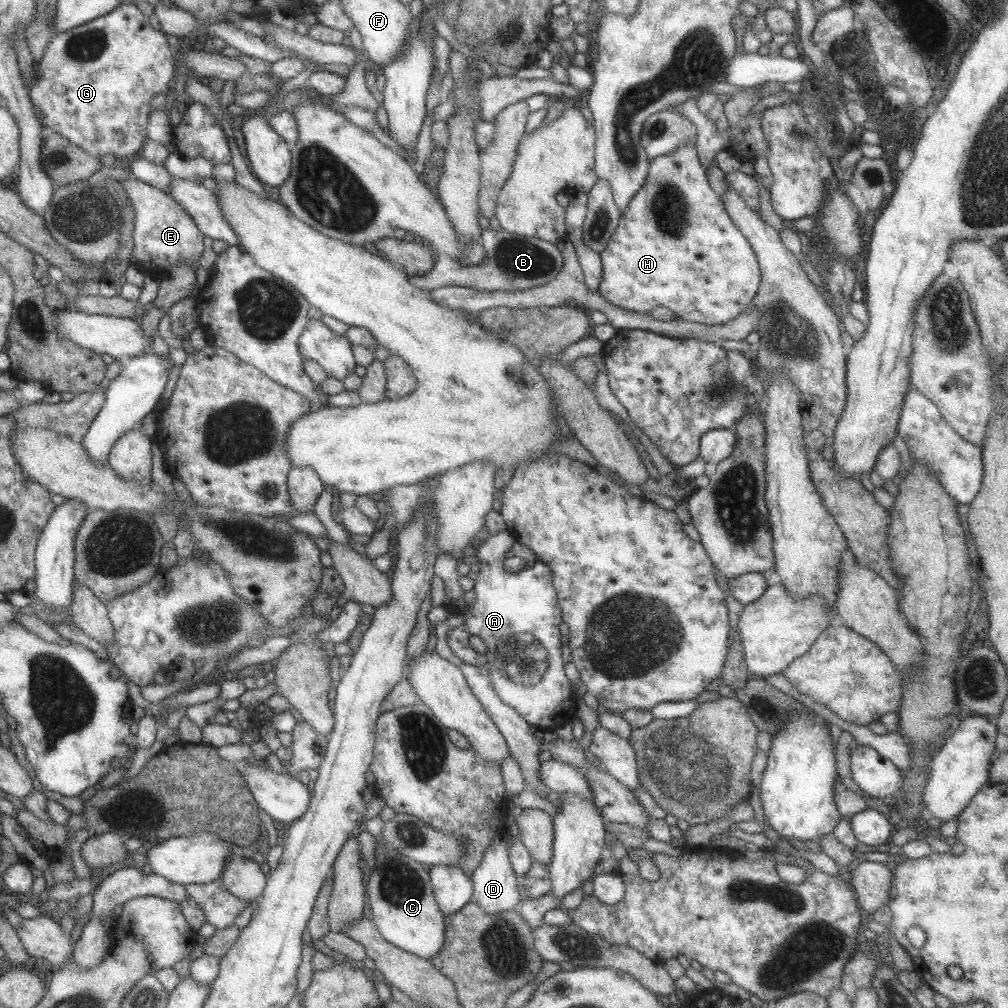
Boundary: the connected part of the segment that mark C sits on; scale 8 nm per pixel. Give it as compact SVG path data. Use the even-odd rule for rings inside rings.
M378 816L365 820L363 826L375 838L374 865L365 888L371 910L369 920L387 942L429 961L443 944L445 922L432 894L428 869L379 840L384 822Z

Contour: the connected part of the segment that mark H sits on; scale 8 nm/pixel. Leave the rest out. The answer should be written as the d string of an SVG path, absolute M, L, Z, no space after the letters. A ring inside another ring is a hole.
M691 143L679 145L675 151L650 159L645 182L641 185L637 194L633 196L630 205L620 214L618 226L609 238L609 243L605 246L605 249L599 253L599 256L603 275L597 291L603 295L603 298L607 302L625 310L646 313L653 310L656 306L665 306L665 308L669 308L669 310L674 312L677 319L683 319L693 323L705 325L725 324L728 320L747 311L749 304L751 304L751 298L755 296L755 292L759 289L760 284L760 269L755 254L749 242L729 219L729 216L724 210L722 200L717 197L717 193L713 192L713 189L709 186L707 177L705 176L705 169L703 169L699 159L697 159L696 147L693 147Z

